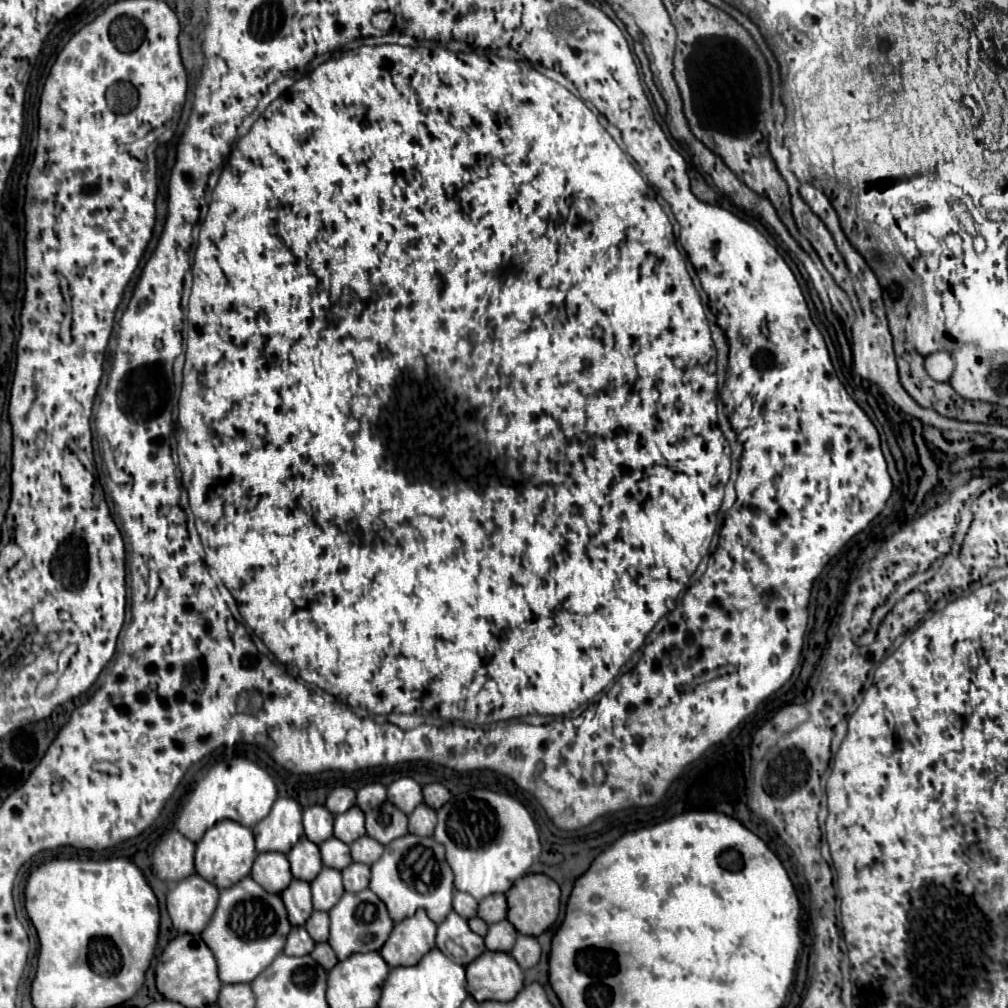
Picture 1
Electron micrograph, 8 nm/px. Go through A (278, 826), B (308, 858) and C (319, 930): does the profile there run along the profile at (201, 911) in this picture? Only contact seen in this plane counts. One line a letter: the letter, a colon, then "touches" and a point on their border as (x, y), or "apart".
A: apart
B: apart
C: apart

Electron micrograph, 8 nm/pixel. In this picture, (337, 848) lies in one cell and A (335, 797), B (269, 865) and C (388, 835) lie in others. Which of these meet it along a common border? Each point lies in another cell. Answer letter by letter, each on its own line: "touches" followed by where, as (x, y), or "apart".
A: apart
B: apart
C: apart

